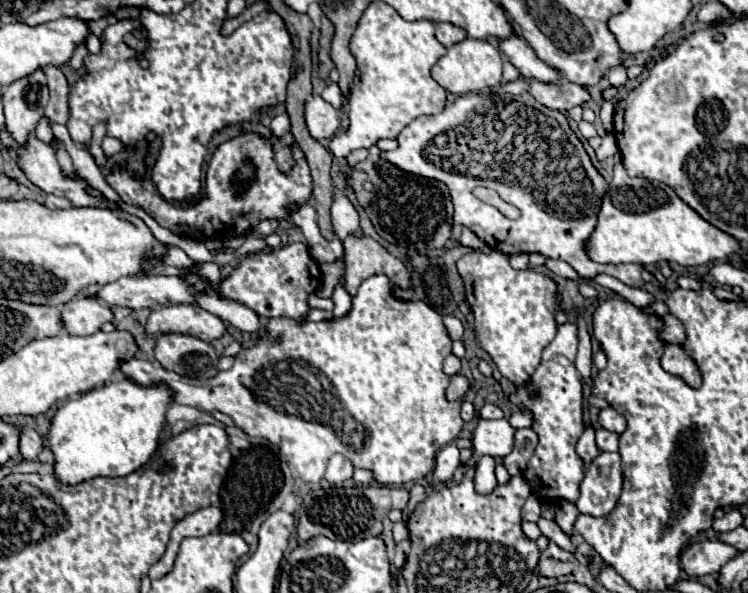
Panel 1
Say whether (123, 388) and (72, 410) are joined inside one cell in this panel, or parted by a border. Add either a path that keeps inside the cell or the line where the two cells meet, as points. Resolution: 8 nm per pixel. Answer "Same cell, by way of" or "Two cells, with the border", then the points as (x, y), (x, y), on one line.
Same cell, by way of (116, 389)

